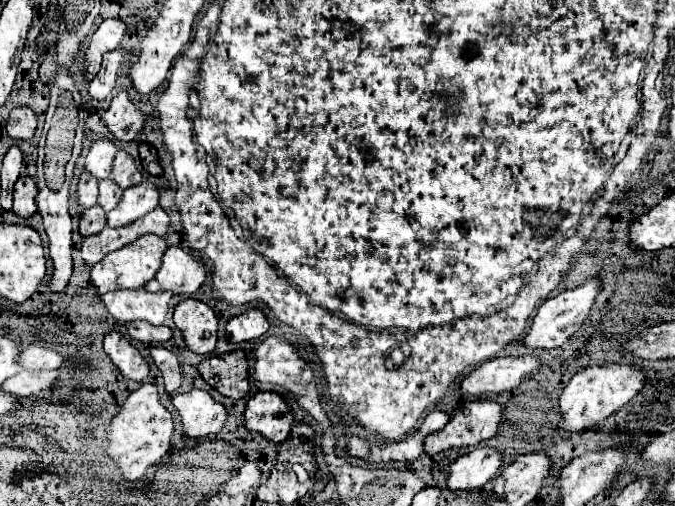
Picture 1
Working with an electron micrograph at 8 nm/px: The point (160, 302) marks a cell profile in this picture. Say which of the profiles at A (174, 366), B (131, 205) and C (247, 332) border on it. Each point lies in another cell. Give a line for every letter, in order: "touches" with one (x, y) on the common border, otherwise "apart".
A: apart
B: apart
C: apart

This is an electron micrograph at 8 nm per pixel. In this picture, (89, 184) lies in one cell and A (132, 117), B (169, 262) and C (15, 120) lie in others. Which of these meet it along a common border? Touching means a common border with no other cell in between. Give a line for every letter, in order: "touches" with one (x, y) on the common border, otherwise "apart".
A: apart
B: apart
C: apart

